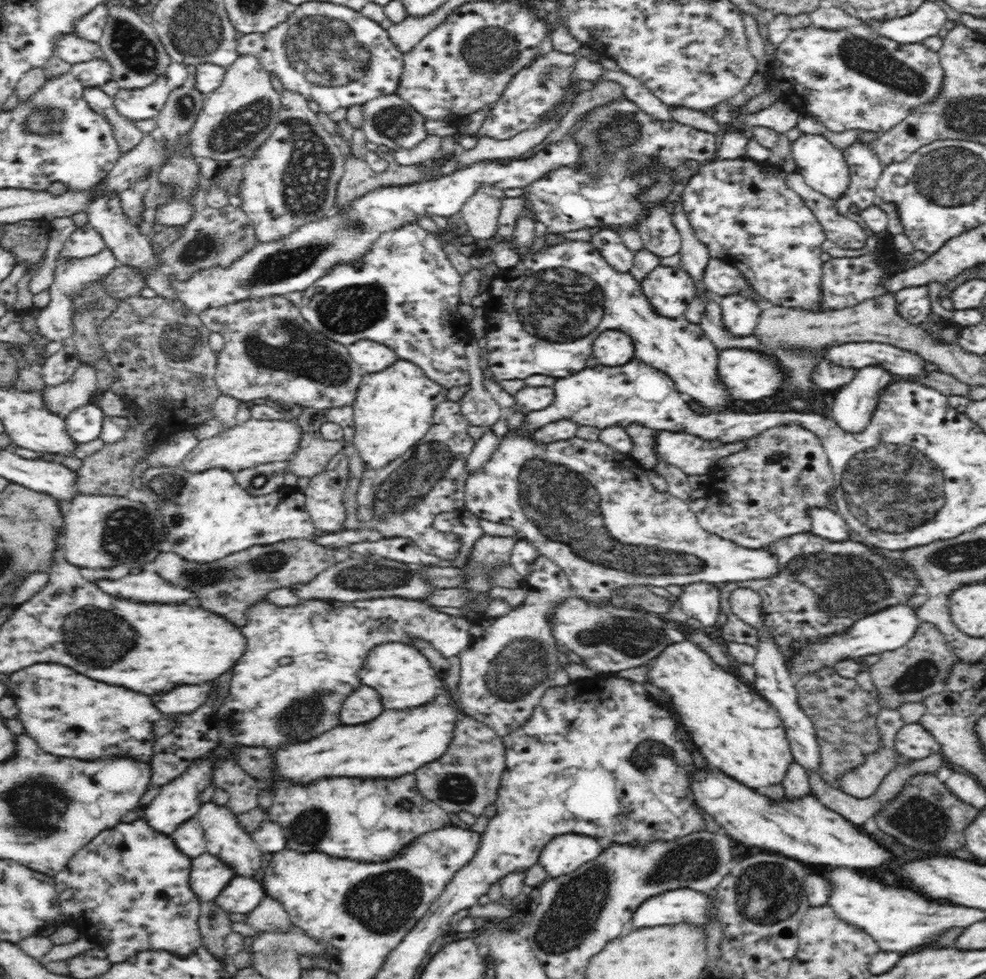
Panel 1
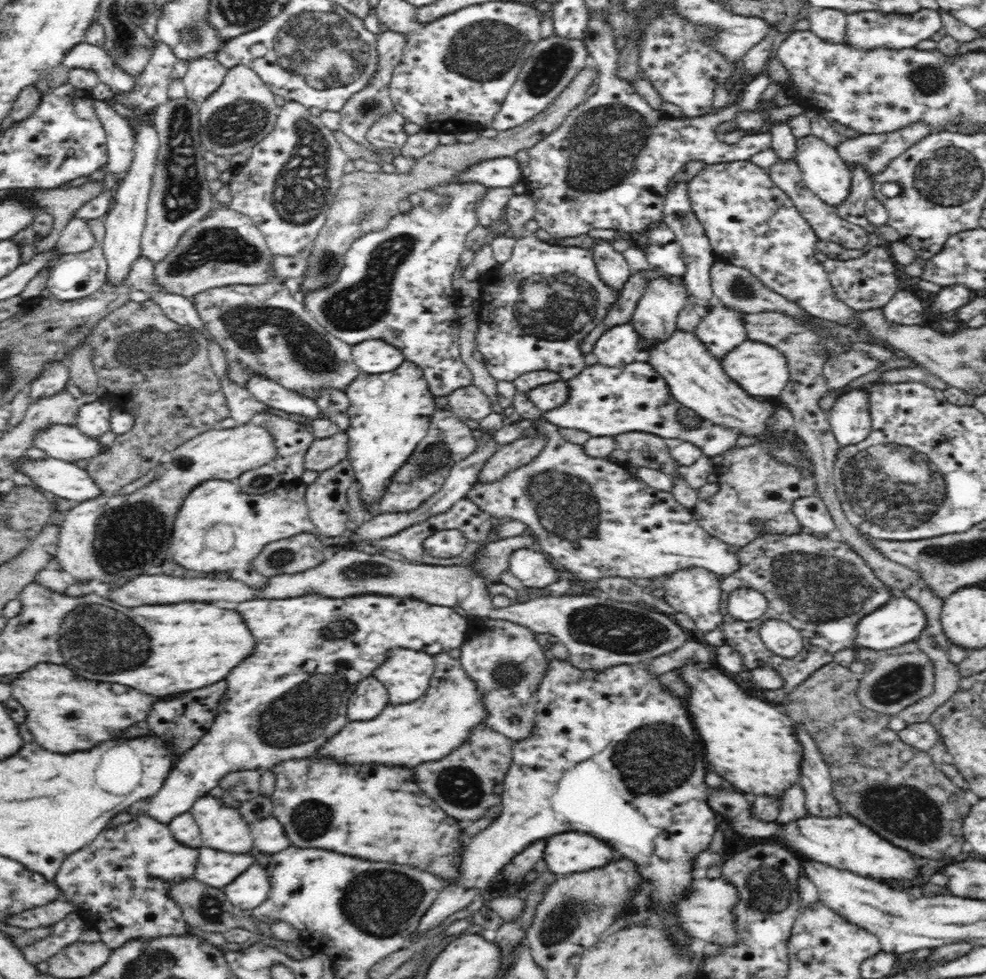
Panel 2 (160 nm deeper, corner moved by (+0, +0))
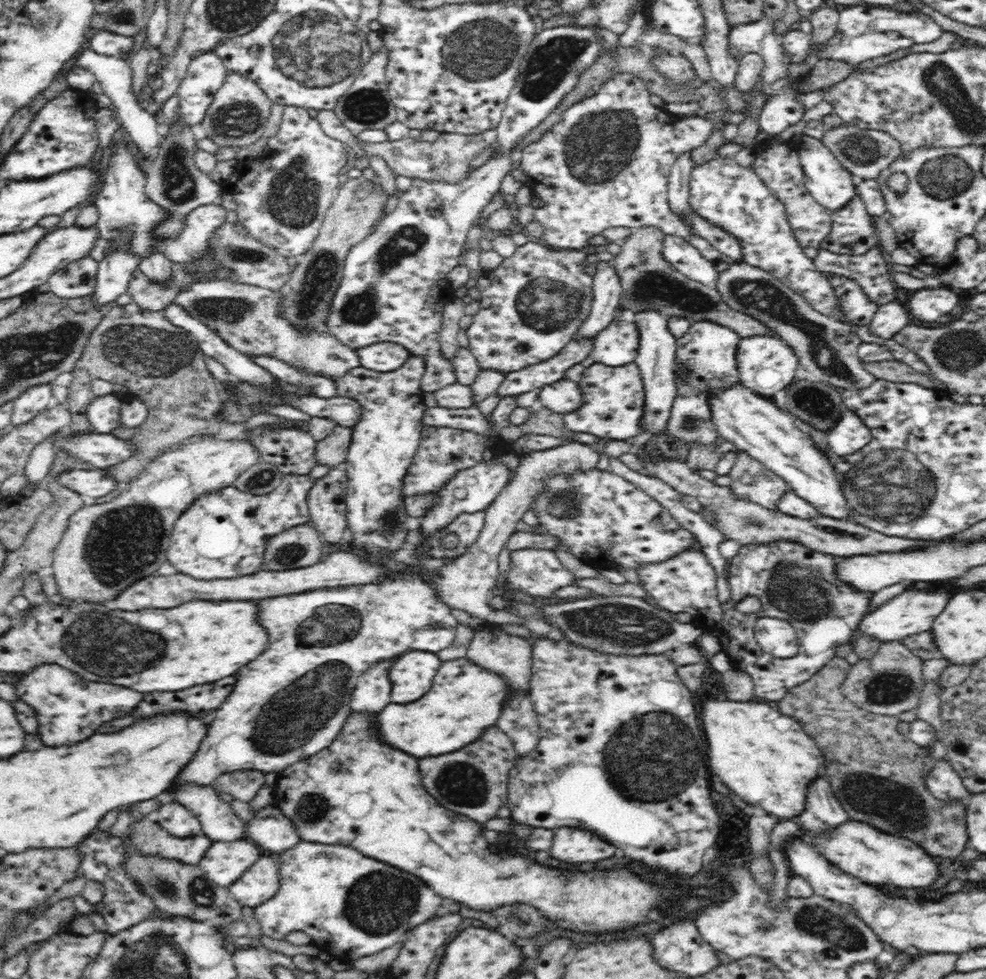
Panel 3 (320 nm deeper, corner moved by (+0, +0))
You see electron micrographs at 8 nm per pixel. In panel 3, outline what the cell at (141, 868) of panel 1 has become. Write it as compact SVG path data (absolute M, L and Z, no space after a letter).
M145 816L129 826L129 834L124 836L113 836L107 832L94 830L80 844L78 844L78 854L82 855L80 866L74 874L84 876L89 880L102 882L104 885L104 896L97 905L96 911L104 917L106 921L105 932L108 936L118 934L120 930L128 930L130 926L138 925L141 920L162 915L151 898L144 894L136 883L125 873L124 859L132 853L142 853L158 855L180 861L180 863L198 865L201 858L206 854L209 846L213 842L204 834L197 834L190 838L178 838L162 828L157 822L150 822Z

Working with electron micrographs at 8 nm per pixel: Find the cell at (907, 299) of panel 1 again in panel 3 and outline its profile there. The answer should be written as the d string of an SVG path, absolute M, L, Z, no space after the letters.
M894 300L878 307L870 321L869 329L876 336L893 338L894 334L910 324L914 324L914 320L908 312L906 303Z

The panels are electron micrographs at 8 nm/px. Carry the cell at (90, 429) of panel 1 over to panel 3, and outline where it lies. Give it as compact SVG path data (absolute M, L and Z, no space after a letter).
M113 393L94 397L87 406L86 415L94 432L110 434L120 427L121 402Z

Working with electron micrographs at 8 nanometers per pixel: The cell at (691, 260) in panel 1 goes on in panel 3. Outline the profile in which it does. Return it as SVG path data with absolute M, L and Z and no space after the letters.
M690 151L682 153L672 165L667 184L667 199L670 210L676 213L678 219L693 231L689 224L689 214L692 212L689 203L689 182L694 159L690 157L690 154Z

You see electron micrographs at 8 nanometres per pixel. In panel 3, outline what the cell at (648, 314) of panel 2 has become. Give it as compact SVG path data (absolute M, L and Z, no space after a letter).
M655 310L635 313L635 323L640 330L639 346L635 363L641 372L643 393L645 394L642 424L648 434L658 434L667 428L672 403L677 393L677 375L675 374L675 352L677 339L667 325L667 316Z

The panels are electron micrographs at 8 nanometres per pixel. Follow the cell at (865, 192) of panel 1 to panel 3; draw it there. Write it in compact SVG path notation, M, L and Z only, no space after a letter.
M858 195L844 208L832 211L831 219L831 233L822 240L819 249L854 256L866 254L874 244L879 244L879 238L874 238L874 234L878 234L874 218Z

